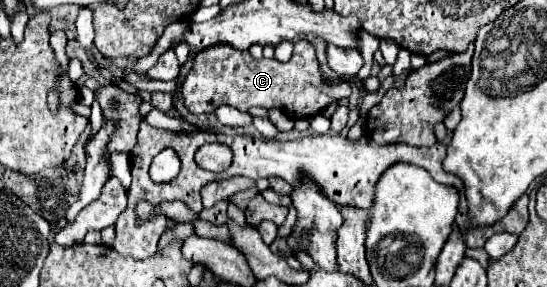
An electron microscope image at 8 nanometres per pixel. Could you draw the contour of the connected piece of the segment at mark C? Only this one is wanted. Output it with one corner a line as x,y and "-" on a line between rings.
299,40
295,44
293,56
285,64
277,62
275,58
255,60
247,52
229,50
229,46
213,46
195,56
193,68
189,70
181,90
187,110
193,114
215,112
219,106
229,104
243,112
253,106
279,108
291,118
311,118
319,114
327,104
351,96
349,82
341,82
335,88
323,84
323,76
315,58
315,48
307,40

